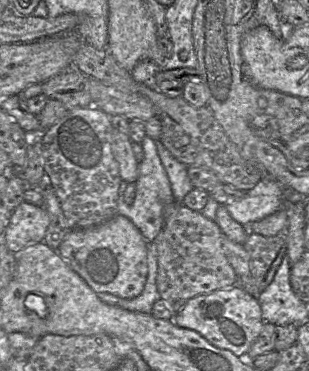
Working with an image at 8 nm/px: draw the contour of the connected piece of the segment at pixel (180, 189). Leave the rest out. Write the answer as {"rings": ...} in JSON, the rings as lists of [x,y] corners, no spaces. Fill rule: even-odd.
{"rings":[[[155,140],[157,152],[168,176],[175,202],[182,203],[184,197],[193,188],[186,165],[180,163],[159,141]]]}

